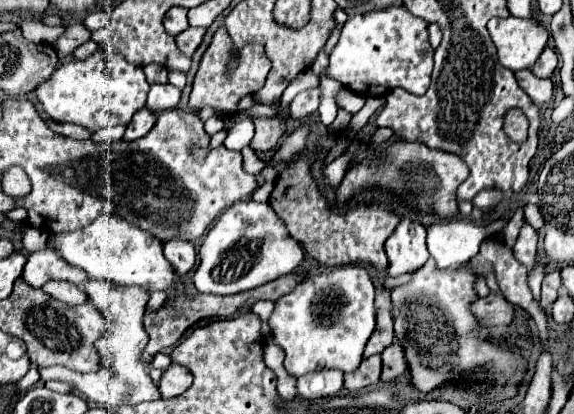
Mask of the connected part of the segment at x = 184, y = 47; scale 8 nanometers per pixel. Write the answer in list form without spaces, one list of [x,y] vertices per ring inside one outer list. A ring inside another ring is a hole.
[[[188,27],[188,29],[182,31],[180,35],[176,35],[178,49],[180,49],[186,57],[192,57],[192,53],[194,53],[196,47],[200,45],[204,33],[206,33],[206,29],[202,29],[202,27]]]

